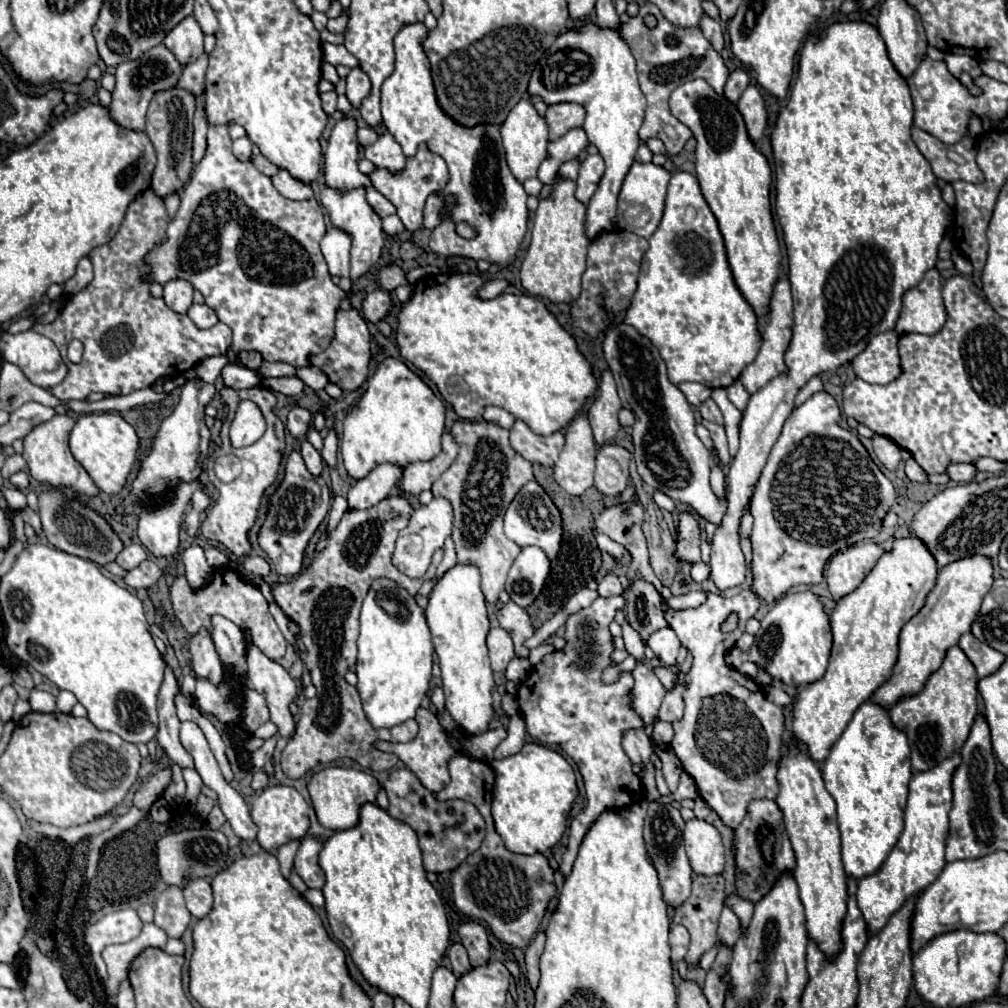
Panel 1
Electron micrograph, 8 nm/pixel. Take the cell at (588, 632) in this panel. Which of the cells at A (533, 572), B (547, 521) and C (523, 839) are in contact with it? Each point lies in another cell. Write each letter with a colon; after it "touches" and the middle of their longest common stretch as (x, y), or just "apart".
A: apart
B: apart
C: touches (539, 742)

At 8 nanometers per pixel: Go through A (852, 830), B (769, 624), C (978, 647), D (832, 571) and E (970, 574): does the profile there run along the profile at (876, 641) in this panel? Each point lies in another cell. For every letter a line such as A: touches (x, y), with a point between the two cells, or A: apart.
A: touches (843, 730)
B: touches (829, 656)
C: apart
D: touches (863, 578)
E: touches (901, 630)

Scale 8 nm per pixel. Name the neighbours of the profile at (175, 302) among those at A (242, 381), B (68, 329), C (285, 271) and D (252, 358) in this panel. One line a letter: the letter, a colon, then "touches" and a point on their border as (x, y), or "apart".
A: apart
B: touches (171, 308)
C: touches (181, 277)
D: apart

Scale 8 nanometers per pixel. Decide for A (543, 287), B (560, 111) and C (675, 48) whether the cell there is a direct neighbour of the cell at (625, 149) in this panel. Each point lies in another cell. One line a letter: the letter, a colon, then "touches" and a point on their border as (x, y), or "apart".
A: touches (585, 224)
B: touches (575, 103)
C: touches (637, 79)

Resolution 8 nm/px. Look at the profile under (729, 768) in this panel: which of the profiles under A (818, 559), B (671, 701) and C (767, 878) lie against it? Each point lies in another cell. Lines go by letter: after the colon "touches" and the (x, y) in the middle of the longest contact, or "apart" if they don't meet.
A: touches (756, 595)
B: touches (682, 698)
C: touches (749, 804)

